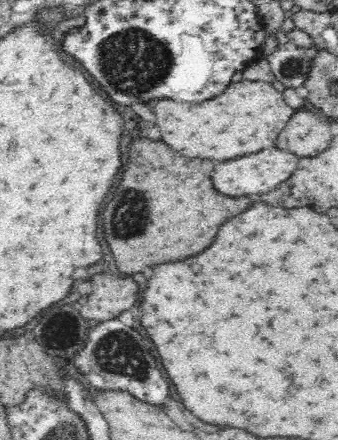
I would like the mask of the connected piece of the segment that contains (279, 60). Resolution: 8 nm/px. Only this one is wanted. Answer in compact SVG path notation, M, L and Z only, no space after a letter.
M288 42L278 45L272 54L266 56L266 59L274 77L285 87L300 89L303 92L315 57L315 50L301 48Z

